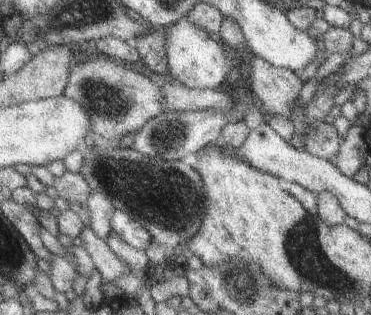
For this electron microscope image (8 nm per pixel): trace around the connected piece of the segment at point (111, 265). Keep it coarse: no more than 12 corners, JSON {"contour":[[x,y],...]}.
{"contour":[[84,227],[84,240],[105,282],[127,276],[124,263],[91,227]]}

